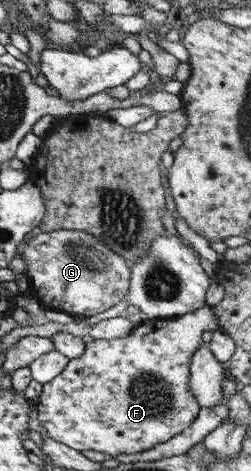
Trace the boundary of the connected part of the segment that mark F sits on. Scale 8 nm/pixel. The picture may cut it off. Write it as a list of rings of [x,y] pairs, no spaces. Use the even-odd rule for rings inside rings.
[[[203,306],[175,318],[149,319],[123,337],[86,342],[77,358],[68,359],[63,372],[42,385],[35,403],[41,428],[49,438],[77,452],[95,450],[110,455],[141,452],[179,434],[200,409],[187,388],[188,366],[190,356],[202,344],[201,334],[220,330],[213,312],[211,307]]]

